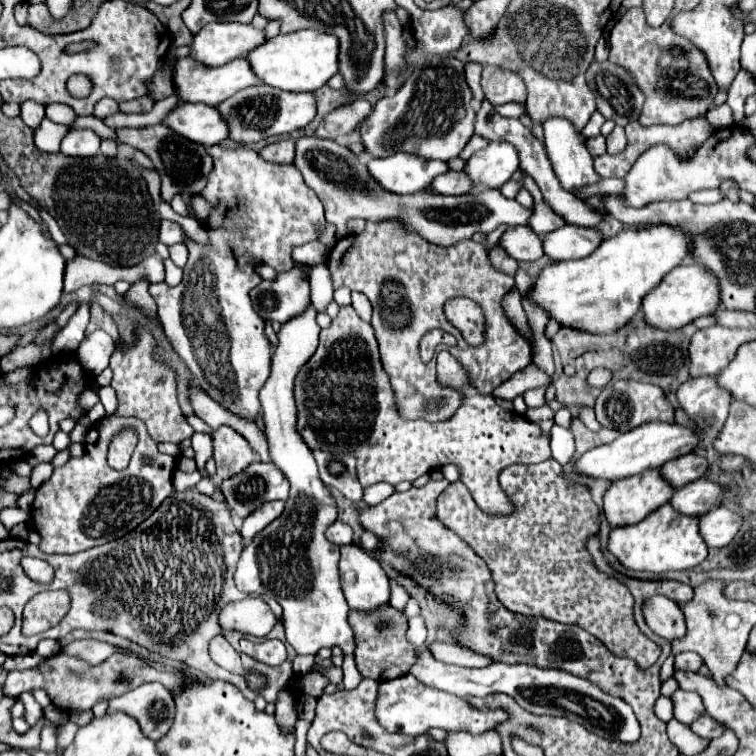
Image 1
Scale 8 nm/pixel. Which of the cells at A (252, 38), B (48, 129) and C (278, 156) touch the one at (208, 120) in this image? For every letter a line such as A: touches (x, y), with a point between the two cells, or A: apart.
A: apart
B: apart
C: apart

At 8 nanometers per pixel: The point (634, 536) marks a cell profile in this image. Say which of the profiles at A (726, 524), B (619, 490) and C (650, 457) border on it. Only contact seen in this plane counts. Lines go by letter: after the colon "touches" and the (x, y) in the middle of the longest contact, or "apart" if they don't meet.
A: touches (702, 534)
B: touches (643, 517)
C: apart

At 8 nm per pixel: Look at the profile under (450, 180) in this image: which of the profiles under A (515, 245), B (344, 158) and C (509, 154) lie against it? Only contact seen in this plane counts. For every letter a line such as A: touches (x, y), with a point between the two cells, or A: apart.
A: apart
B: touches (456, 195)
C: touches (471, 179)

